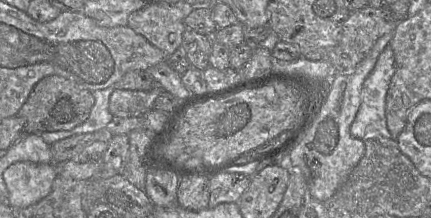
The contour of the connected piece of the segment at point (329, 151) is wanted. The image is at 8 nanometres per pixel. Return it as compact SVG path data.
M389 32L380 37L354 71L335 74L328 87L324 86L309 128L287 156L287 166L300 169L311 195L320 202L325 202L336 193L365 154L364 141L351 135L350 126L360 108L363 83L374 69L379 55L389 45L393 34Z

